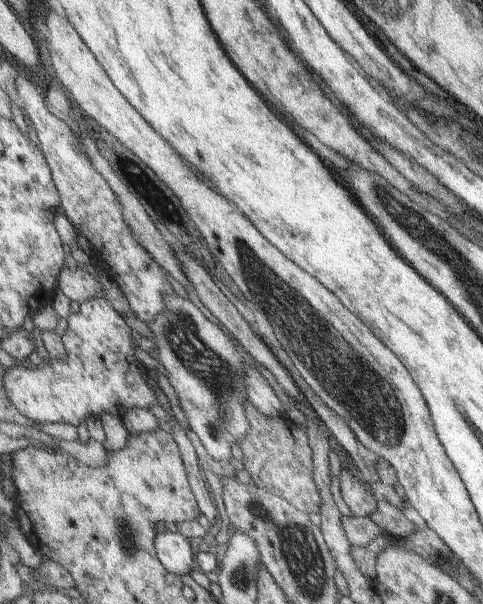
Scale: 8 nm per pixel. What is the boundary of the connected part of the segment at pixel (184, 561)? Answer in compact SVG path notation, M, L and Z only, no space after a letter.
M168 530L159 534L157 551L161 555L165 567L179 577L192 574L196 568L196 553L189 538L184 537L177 530Z

